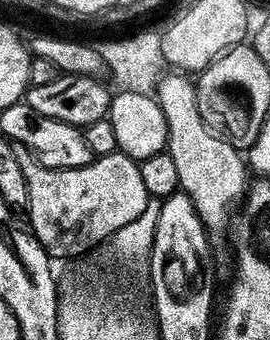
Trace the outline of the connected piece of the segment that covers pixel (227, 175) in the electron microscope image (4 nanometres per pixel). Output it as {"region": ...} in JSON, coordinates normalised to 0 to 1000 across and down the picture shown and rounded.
{"region":[[[607,221],[589,238],[581,291],[622,359],[622,418],[615,444],[656,488],[659,550],[689,565],[737,621],[737,638],[770,671],[833,656],[859,629],[904,597],[922,562],[922,482],[904,450],[848,429],[819,403],[774,382],[744,347],[744,324],[730,300],[730,256],[707,247],[689,221]]]}

